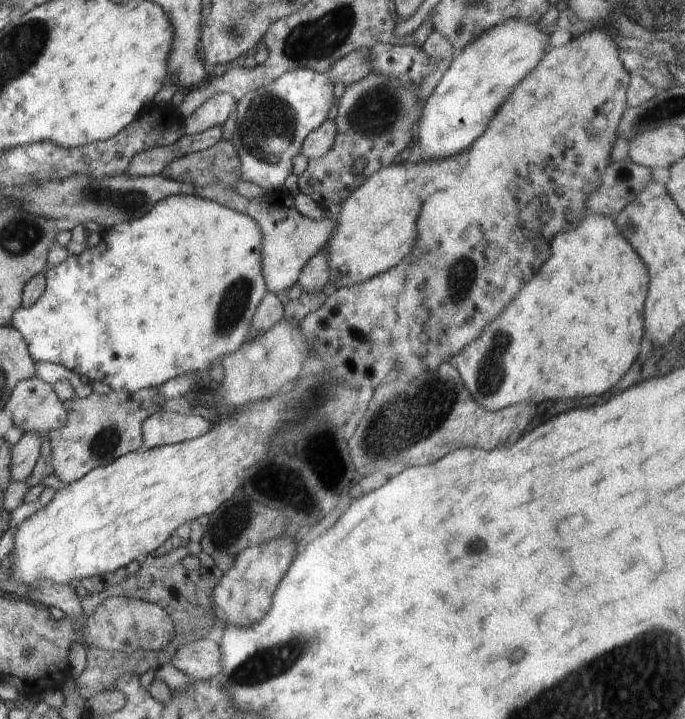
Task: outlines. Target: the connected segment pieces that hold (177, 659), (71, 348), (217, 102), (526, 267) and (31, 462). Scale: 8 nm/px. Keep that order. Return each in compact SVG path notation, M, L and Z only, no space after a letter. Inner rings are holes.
M206 637L182 645L170 663L189 676L190 681L214 679L223 667L222 649Z
M179 194L159 200L142 218L124 221L114 225L102 234L97 246L87 248L81 255L69 253L68 258L58 266L50 267L45 275L45 289L42 296L29 307L18 307L13 314L11 326L24 337L30 356L35 362L44 361L64 365L90 378L92 382L106 382L112 390L125 390L131 393L159 388L166 381L177 376L196 371L206 374L220 356L237 351L250 340L249 328L255 310L267 293L267 286L261 268L263 236L258 223L247 214L232 210L219 202L196 195Z
M218 93L201 104L190 116L184 118L186 135L189 137L204 132L213 126L222 126L230 112L237 106L235 96Z
M596 27L572 37L563 46L548 50L534 67L534 72L514 88L510 100L500 108L488 132L480 136L470 150L466 150L466 162L458 166L454 186L446 190L446 184L438 182L434 186L436 192L422 194L424 204L420 208L420 218L416 220L418 236L409 254L410 278L402 304L397 307L397 324L391 332L395 370L420 374L424 370L434 370L441 362L452 360L457 352L480 336L489 322L505 309L517 290L548 260L552 237L578 226L589 212L586 200L600 186L604 171L610 164L610 153L628 107L627 90L632 82L632 74L623 65L619 57L620 48L613 36L610 30ZM544 128L550 128L548 132L552 140L544 140ZM536 208L538 218L542 218L540 224L534 222ZM508 218L516 218L510 224L514 228L510 228L512 232L502 232L500 226L508 226Z
M34 431L25 432L23 436L11 445L11 480L26 481L37 466L40 456L42 436Z

